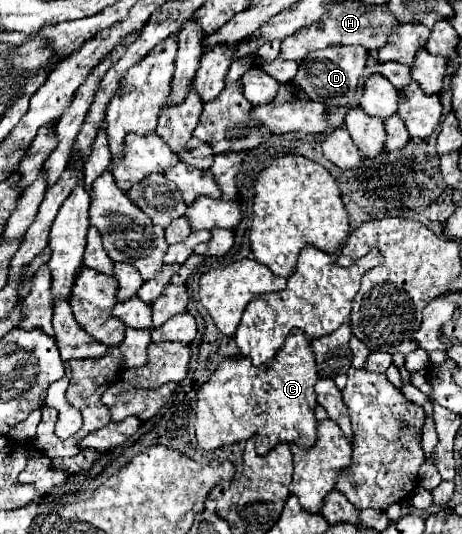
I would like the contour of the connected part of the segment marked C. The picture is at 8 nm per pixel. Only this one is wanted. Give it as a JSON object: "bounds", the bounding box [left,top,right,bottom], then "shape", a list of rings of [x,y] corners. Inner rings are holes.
{"bounds":[195,331,317,455],"shape":[[[291,331],[277,351],[271,365],[255,367],[249,357],[223,359],[207,383],[197,387],[195,401],[195,435],[199,447],[213,451],[227,443],[258,435],[259,455],[273,449],[277,443],[295,443],[303,449],[317,441],[315,419],[315,357],[307,335]]]}

